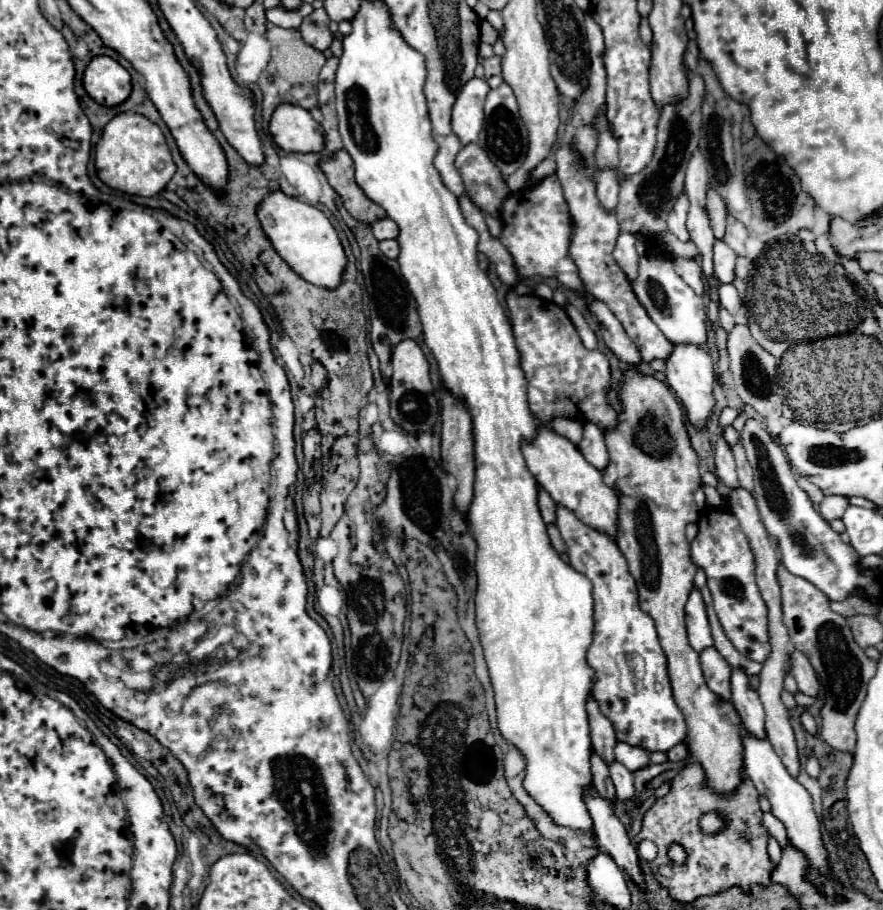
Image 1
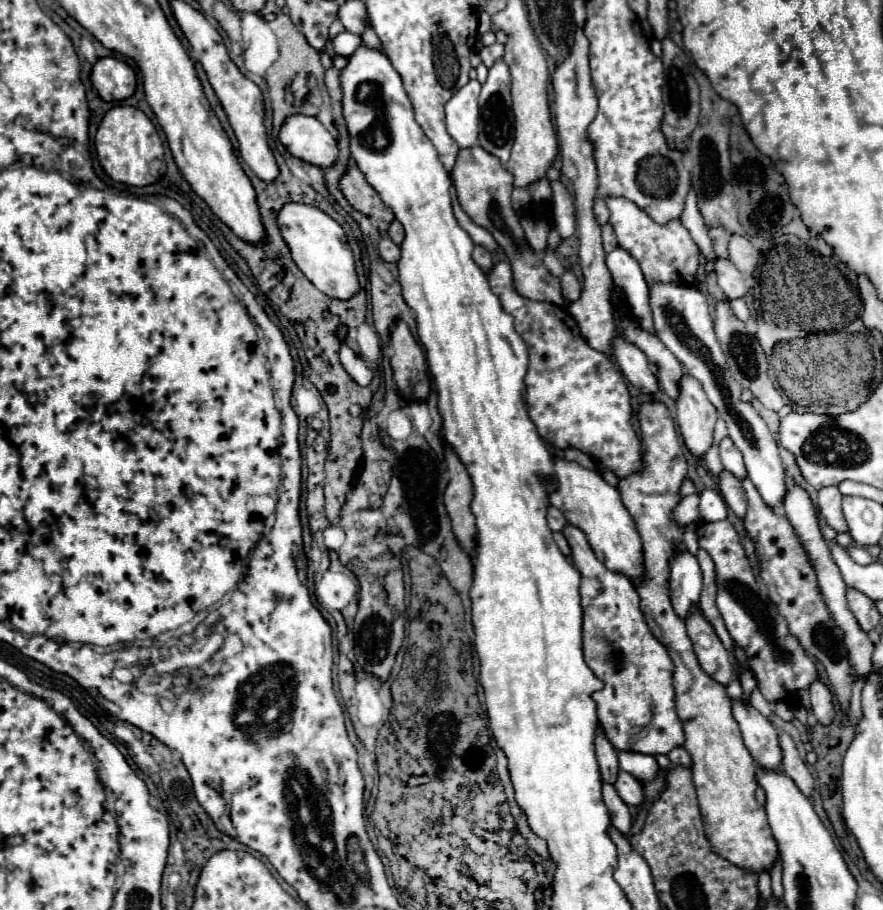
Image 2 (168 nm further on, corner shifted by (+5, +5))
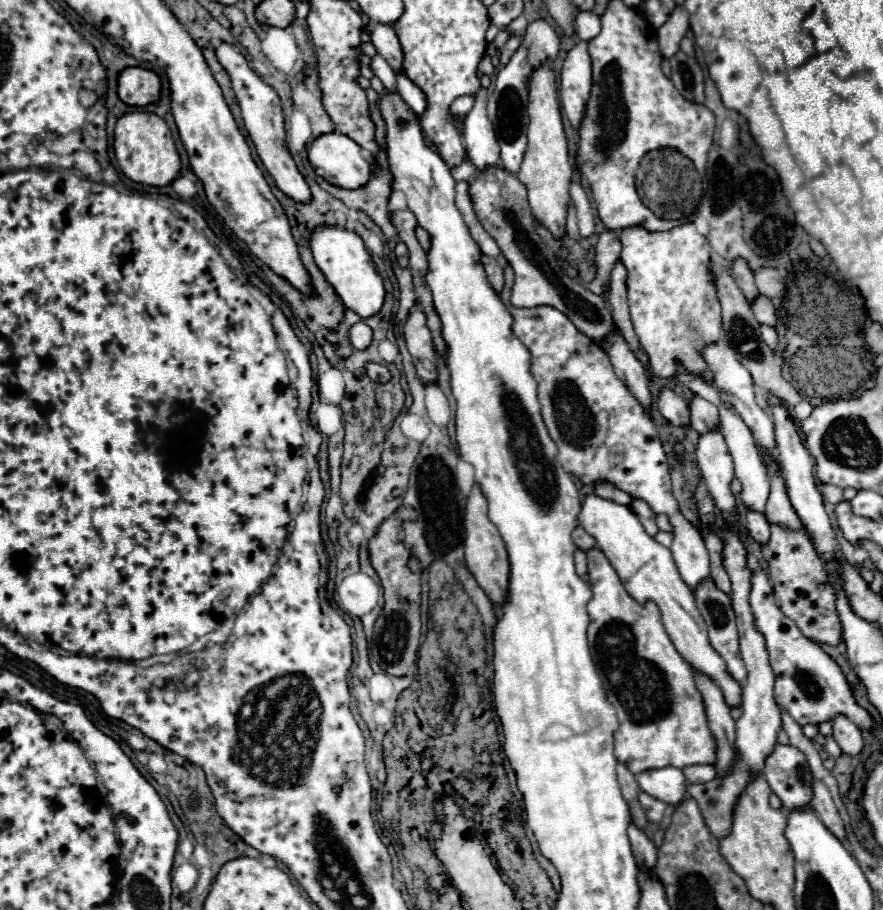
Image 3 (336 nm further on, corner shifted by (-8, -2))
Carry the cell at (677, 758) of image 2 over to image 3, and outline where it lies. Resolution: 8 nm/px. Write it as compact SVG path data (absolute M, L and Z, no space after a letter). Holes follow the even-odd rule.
M695 764L695 766L687 766L683 770L685 778L689 784L705 784L709 780L713 780L717 776L715 768L713 766L707 766L707 764Z

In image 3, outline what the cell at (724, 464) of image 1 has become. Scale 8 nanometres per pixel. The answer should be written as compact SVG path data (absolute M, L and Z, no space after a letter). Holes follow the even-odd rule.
M747 512L747 524L745 524L749 536L757 542L757 544L767 544L769 536L771 536L771 528L765 520L763 514L757 512Z

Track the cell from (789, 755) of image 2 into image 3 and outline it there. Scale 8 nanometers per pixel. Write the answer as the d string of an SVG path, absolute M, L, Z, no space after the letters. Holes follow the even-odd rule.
M813 782L813 802L811 802L813 812L819 816L819 820L823 820L825 828L837 836L841 842L845 842L845 826L843 820L839 818L839 812L829 796L829 790L825 784L821 782Z

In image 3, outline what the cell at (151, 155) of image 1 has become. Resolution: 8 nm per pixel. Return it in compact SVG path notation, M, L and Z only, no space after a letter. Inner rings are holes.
M153 112L123 114L115 126L113 148L123 174L133 182L141 182L147 186L167 186L177 178L181 170L181 158L175 148L171 130L165 124L165 120Z

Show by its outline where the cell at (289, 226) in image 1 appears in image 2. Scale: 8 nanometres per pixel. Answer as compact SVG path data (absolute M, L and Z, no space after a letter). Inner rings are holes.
M286 203L278 213L278 227L294 263L318 291L334 299L350 299L358 291L352 249L348 247L344 229L330 215L306 203Z

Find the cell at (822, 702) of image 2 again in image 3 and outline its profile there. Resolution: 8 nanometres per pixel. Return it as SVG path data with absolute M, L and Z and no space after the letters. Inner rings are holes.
M837 716L833 720L833 738L841 746L841 750L849 756L857 756L863 750L861 730L845 716Z

